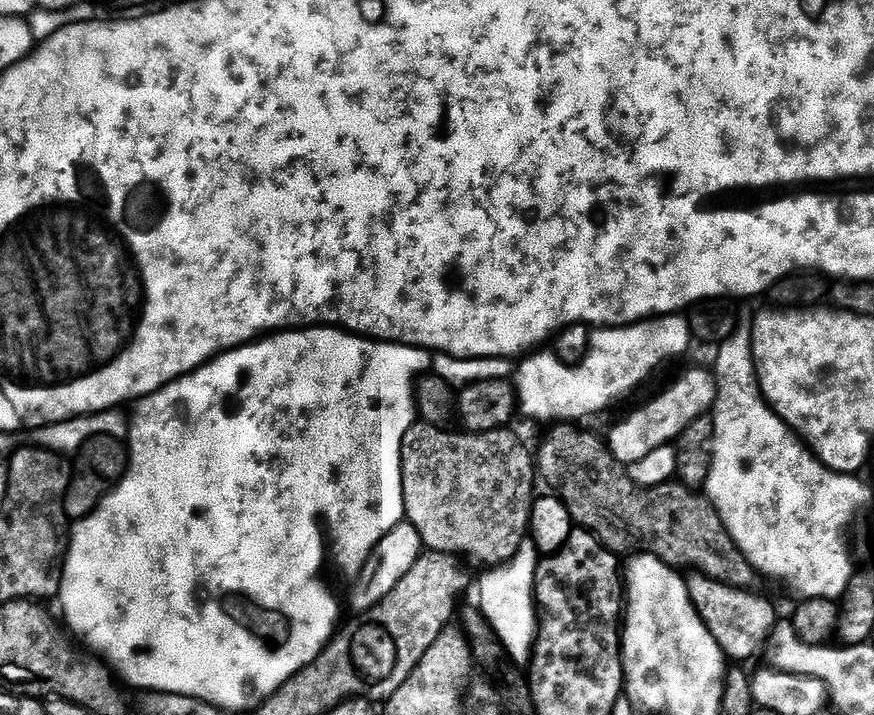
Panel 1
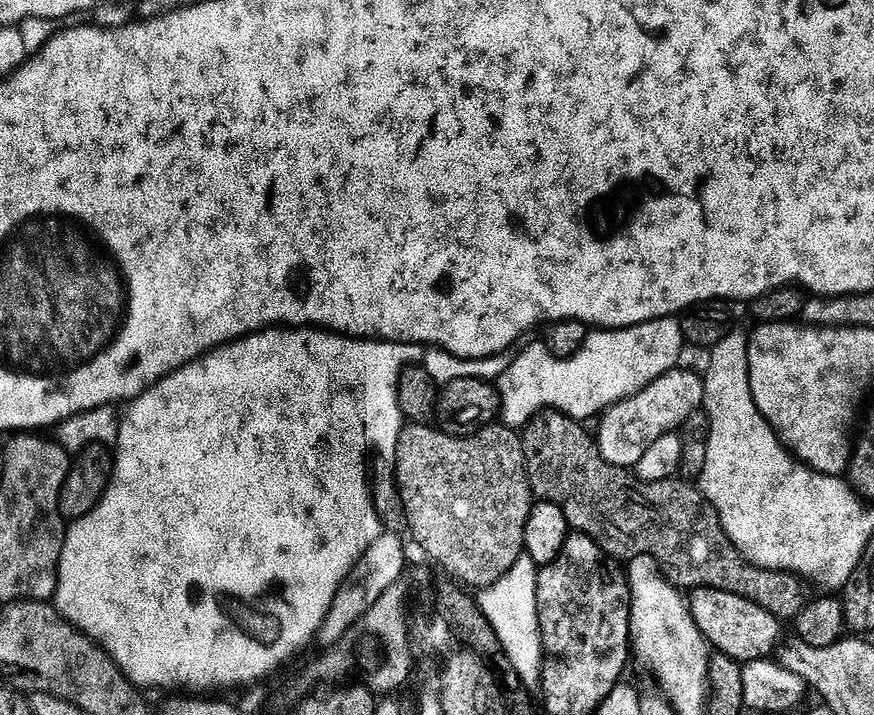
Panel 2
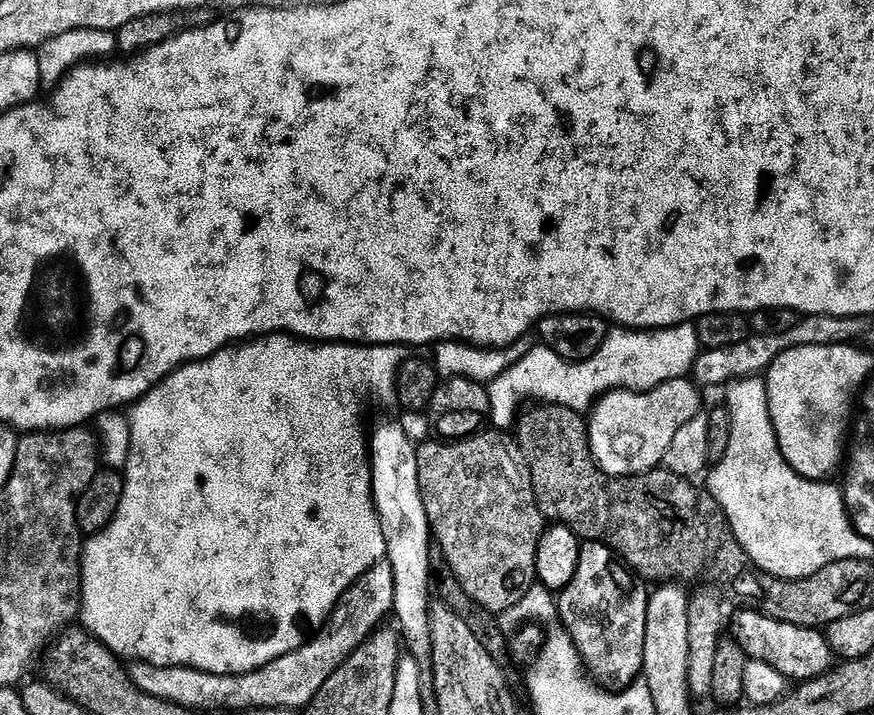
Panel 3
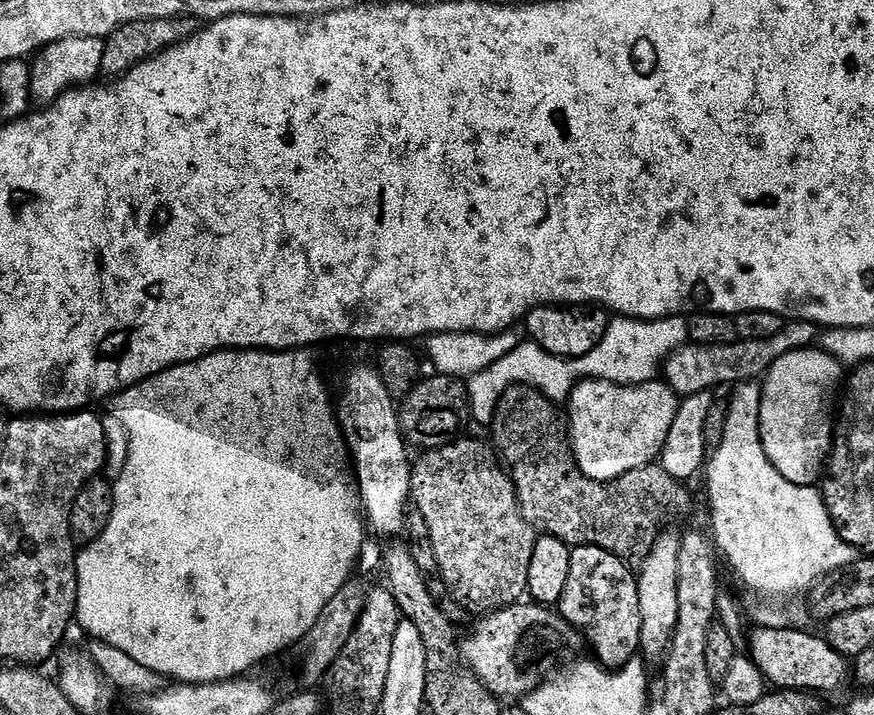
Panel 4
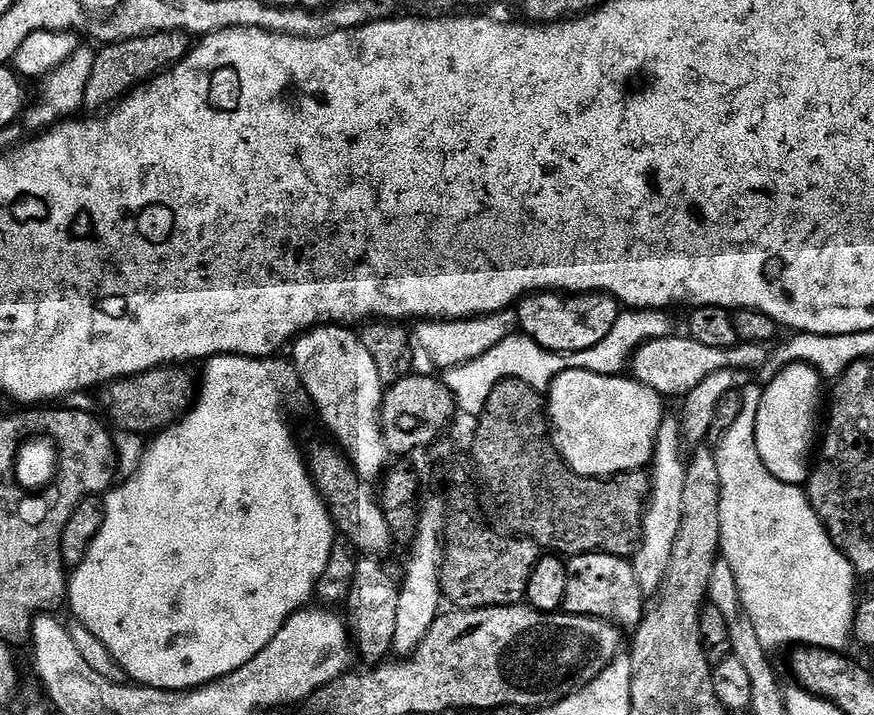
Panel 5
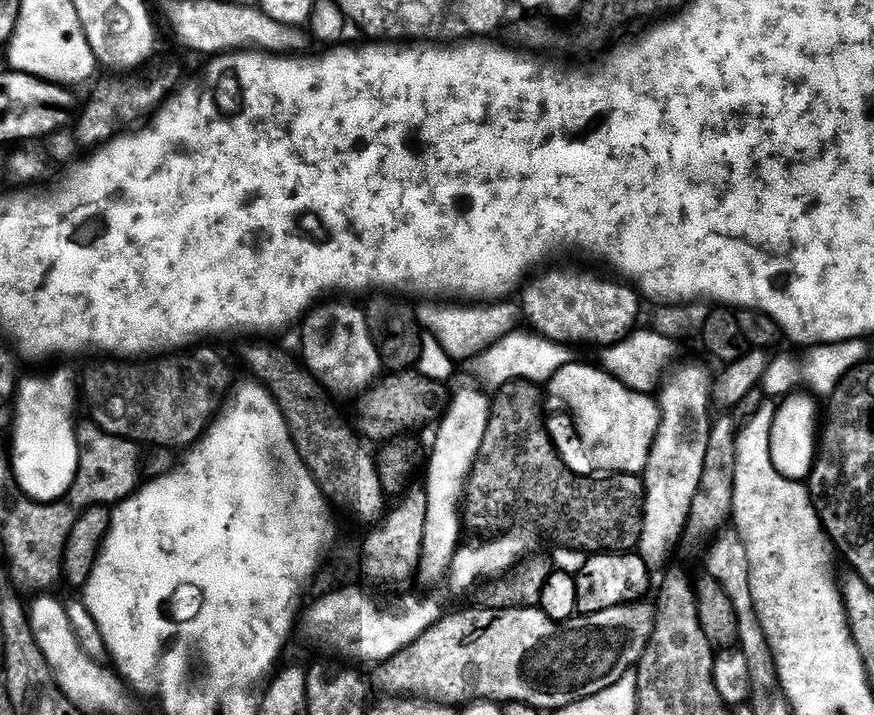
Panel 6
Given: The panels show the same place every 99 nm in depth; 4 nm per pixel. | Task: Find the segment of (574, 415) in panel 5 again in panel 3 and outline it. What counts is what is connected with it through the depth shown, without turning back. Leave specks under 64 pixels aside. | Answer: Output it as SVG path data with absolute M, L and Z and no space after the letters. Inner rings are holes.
M687 377L650 391L614 391L596 401L587 421L589 446L598 468L608 476L644 475L664 460L680 428L703 411L701 389Z

